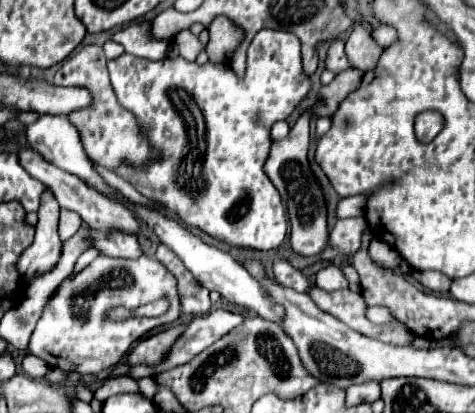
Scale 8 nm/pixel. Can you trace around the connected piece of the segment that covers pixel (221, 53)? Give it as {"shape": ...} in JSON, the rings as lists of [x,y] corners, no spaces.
{"shape":[[[216,16],[210,22],[208,32],[210,32],[210,42],[206,46],[208,55],[202,51],[196,59],[196,63],[203,65],[209,61],[208,56],[210,56],[210,62],[228,62],[230,64],[234,52],[240,48],[242,40],[244,40],[244,28],[226,16]]]}

